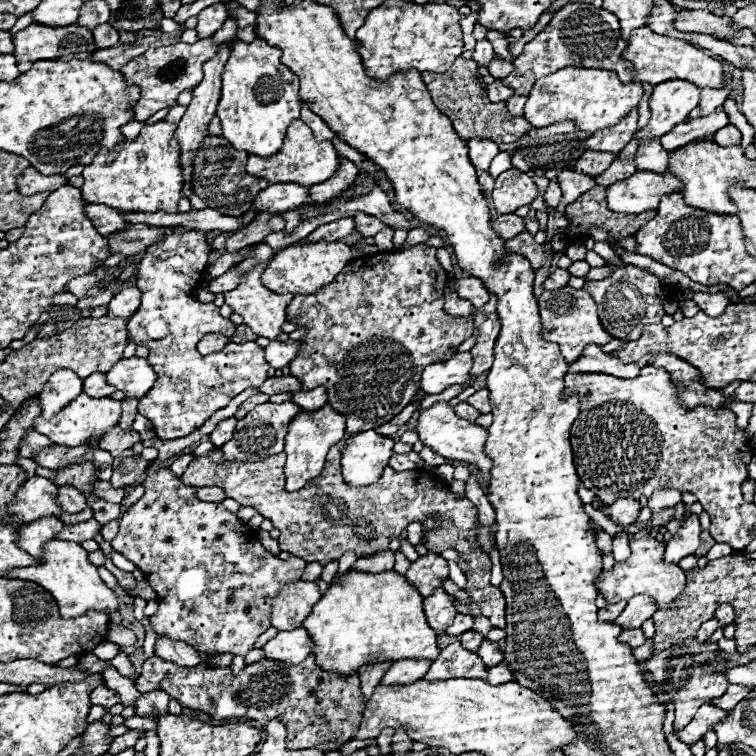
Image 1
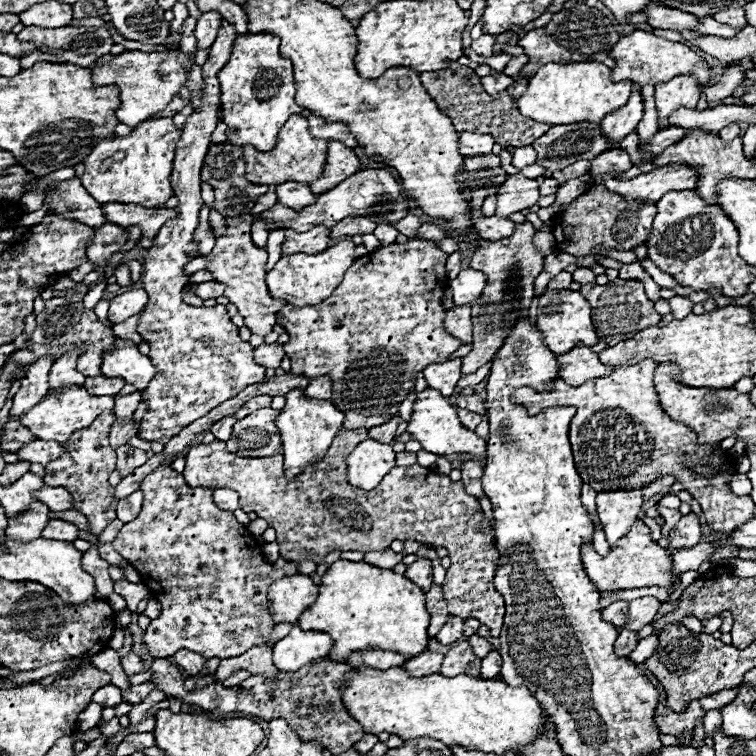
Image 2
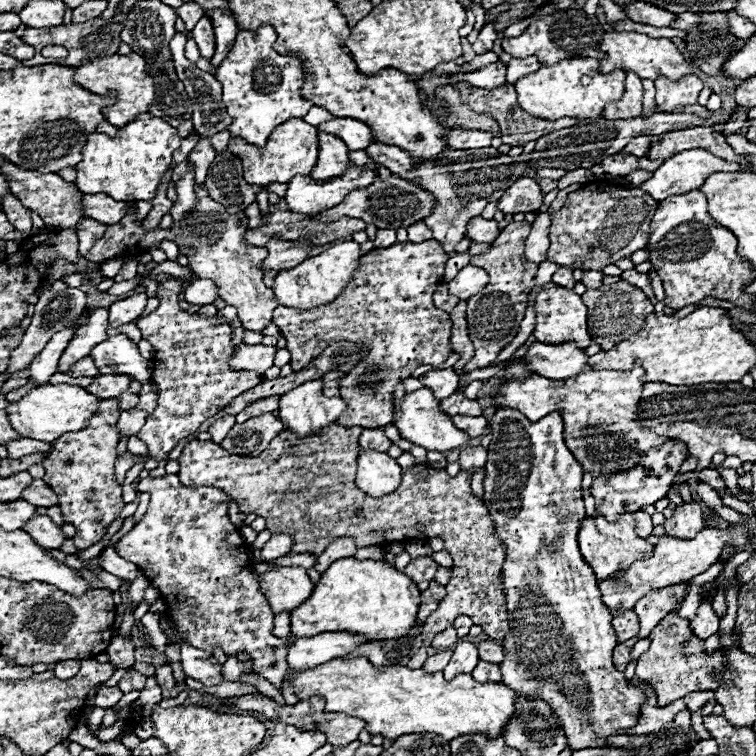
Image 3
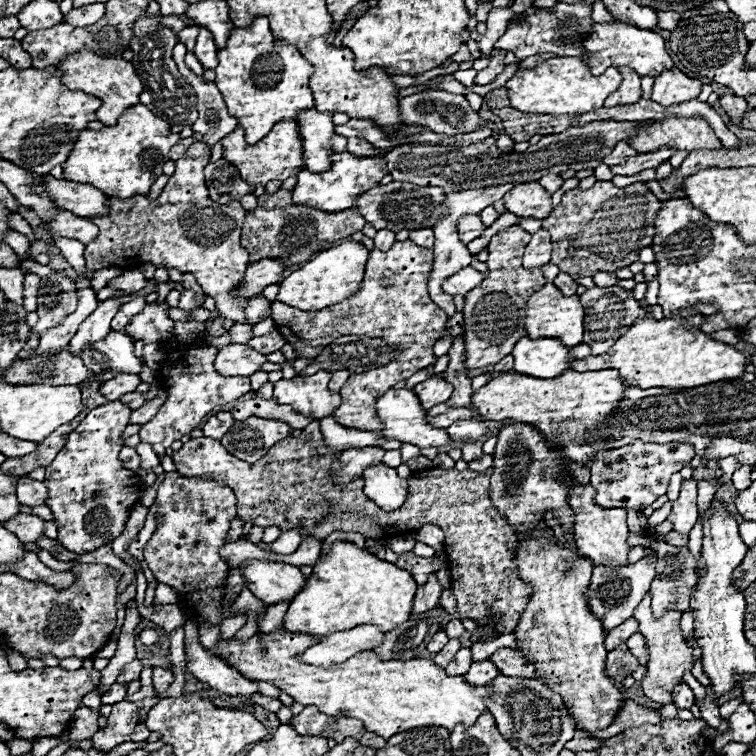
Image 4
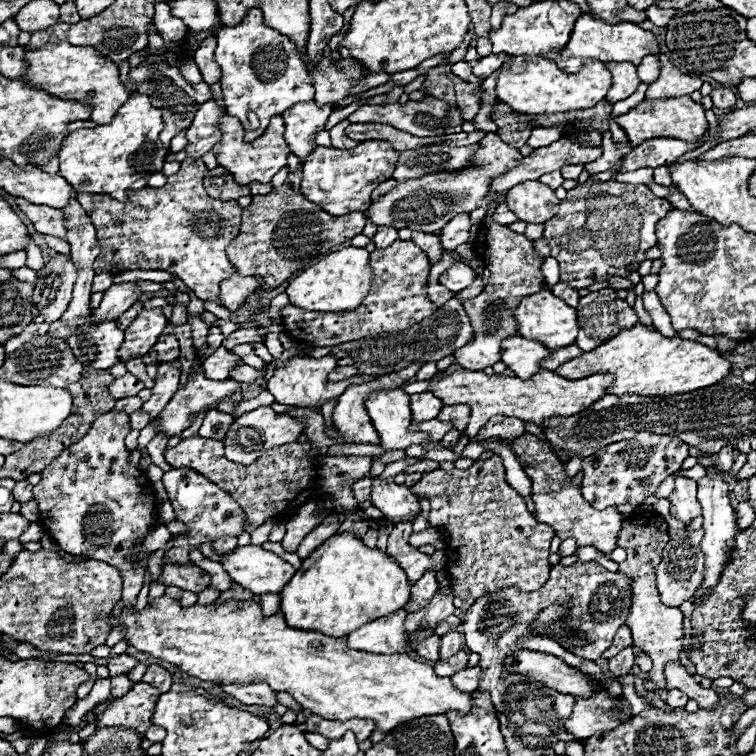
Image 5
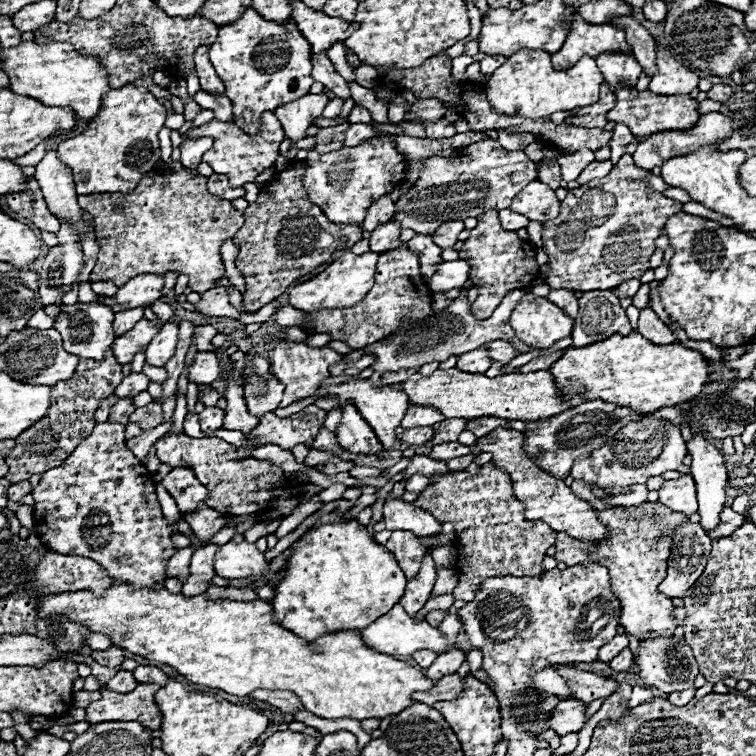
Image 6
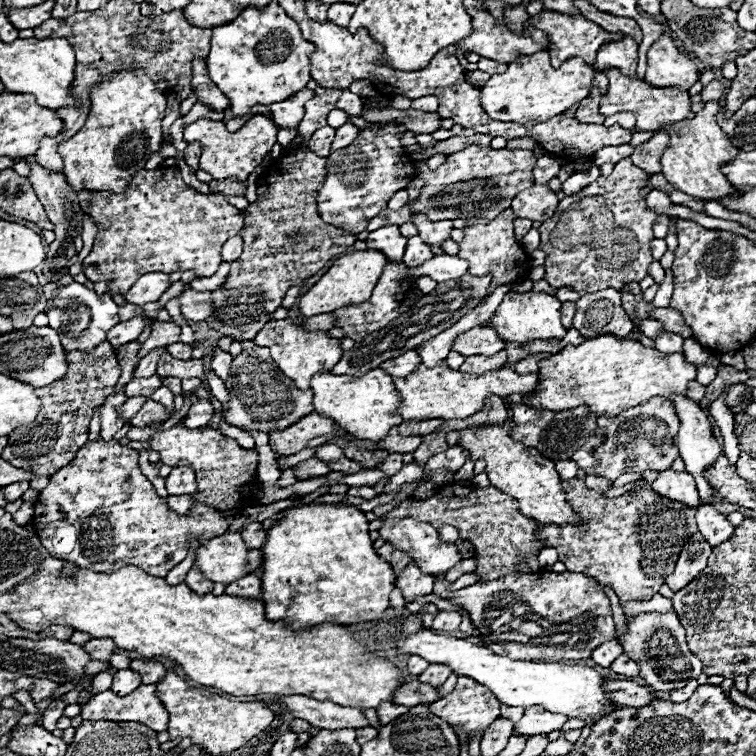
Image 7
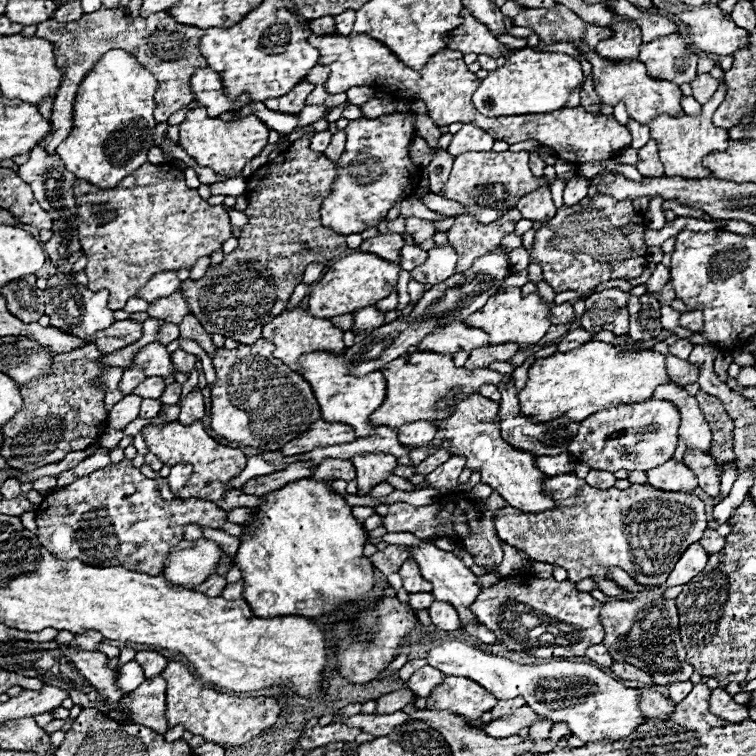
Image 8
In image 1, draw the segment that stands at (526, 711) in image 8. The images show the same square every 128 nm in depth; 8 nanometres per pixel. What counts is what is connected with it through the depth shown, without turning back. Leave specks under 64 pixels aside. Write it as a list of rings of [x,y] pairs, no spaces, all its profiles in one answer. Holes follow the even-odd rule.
[[[702,704],[696,712],[696,716],[690,720],[690,724],[686,724],[684,730],[678,730],[676,736],[686,742],[686,744],[694,744],[696,740],[702,740],[704,734],[716,726],[720,720],[724,720],[728,716],[726,710],[720,710],[712,704]]]

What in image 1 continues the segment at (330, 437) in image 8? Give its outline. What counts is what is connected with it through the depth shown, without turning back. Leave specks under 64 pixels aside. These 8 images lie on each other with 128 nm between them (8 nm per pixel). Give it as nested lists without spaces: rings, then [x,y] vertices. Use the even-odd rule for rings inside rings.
[[[266,402],[266,404],[258,404],[242,420],[238,420],[238,426],[234,430],[232,440],[228,440],[222,446],[224,458],[226,460],[244,460],[244,462],[250,462],[250,460],[262,460],[262,458],[268,458],[268,456],[284,452],[284,436],[286,436],[288,422],[298,412],[300,412],[300,406],[294,404],[294,402],[284,402],[284,404]]]

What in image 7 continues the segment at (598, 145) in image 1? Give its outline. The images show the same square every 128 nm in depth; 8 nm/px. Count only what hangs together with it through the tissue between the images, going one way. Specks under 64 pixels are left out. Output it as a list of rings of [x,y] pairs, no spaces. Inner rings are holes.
[[[624,36],[618,40],[618,44],[602,44],[596,56],[596,70],[606,70],[606,68],[618,68],[626,76],[632,76],[636,72],[638,64],[638,44],[632,36]]]

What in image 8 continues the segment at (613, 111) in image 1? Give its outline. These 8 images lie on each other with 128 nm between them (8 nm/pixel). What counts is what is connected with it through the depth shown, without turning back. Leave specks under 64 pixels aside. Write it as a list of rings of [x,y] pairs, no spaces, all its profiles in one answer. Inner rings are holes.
[[[532,48],[518,50],[506,58],[506,64],[490,72],[472,94],[474,106],[484,116],[516,116],[516,114],[546,114],[562,108],[570,92],[580,84],[580,62],[568,54],[538,52]]]

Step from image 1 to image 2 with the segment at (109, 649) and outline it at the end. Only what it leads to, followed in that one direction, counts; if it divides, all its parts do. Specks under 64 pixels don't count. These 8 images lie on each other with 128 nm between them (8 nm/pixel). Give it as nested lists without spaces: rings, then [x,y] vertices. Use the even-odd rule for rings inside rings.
[[[130,652],[124,660],[122,660],[122,666],[124,666],[124,672],[130,676],[130,674],[142,674],[148,670],[148,666],[140,660],[140,656],[136,656],[134,652]]]

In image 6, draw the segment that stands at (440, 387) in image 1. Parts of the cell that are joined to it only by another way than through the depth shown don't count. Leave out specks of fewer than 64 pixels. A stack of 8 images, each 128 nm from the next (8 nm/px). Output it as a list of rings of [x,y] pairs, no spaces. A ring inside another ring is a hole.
[[[410,406],[404,420],[402,420],[402,428],[418,428],[418,426],[426,426],[426,424],[440,424],[444,420],[444,416],[434,410],[434,408],[426,408],[426,406]]]

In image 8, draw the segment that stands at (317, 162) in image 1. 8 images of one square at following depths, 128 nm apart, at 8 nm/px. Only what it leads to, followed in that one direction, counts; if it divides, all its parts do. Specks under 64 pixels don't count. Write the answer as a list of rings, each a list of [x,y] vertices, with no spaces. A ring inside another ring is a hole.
[[[192,106],[184,118],[180,128],[180,148],[186,150],[190,158],[194,158],[200,166],[214,170],[216,174],[236,176],[242,172],[244,164],[250,162],[260,150],[268,144],[268,128],[256,118],[246,116],[234,122],[224,122],[220,118],[208,118],[204,106]]]

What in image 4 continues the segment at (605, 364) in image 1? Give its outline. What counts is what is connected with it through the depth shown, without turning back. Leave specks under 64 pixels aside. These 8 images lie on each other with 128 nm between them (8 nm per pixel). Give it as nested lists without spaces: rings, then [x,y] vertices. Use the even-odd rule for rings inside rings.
[[[522,338],[514,344],[514,370],[534,378],[554,378],[570,368],[568,348],[554,338]]]

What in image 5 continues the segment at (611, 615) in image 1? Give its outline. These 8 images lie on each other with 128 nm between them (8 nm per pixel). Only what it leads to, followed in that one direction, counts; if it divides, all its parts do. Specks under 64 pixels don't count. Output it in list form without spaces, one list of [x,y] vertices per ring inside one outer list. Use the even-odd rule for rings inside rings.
[[[622,626],[622,628],[618,628],[616,638],[612,640],[612,646],[602,654],[602,658],[610,660],[610,656],[616,656],[622,648],[628,648],[628,646],[632,646],[632,634],[630,634],[628,626]]]

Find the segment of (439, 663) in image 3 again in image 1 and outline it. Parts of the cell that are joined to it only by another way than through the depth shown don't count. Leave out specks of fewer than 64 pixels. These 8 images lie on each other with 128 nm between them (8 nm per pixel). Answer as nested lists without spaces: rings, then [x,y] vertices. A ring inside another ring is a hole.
[[[398,660],[384,674],[382,684],[412,684],[428,672],[430,664],[432,660]]]

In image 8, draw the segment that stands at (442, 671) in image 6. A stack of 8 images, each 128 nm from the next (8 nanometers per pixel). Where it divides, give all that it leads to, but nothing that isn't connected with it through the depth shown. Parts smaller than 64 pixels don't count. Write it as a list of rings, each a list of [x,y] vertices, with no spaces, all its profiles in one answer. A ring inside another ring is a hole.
[[[424,666],[424,668],[416,670],[416,672],[410,676],[410,680],[406,682],[406,686],[414,692],[414,696],[426,698],[442,680],[444,680],[444,674],[442,674],[442,672],[438,672],[436,668]]]

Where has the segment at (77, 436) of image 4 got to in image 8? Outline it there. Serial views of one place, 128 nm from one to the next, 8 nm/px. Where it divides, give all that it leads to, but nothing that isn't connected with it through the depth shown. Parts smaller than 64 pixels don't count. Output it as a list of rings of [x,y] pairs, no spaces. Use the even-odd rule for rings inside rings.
[[[122,460],[122,464],[118,466],[106,466],[84,478],[74,480],[66,488],[48,494],[38,508],[36,536],[40,544],[60,560],[78,558],[90,566],[124,566],[130,570],[146,572],[150,576],[158,576],[164,568],[166,554],[182,540],[186,524],[220,528],[226,522],[226,514],[228,512],[216,508],[214,502],[198,498],[162,500],[160,492],[156,490],[156,482],[136,470],[130,460]]]

